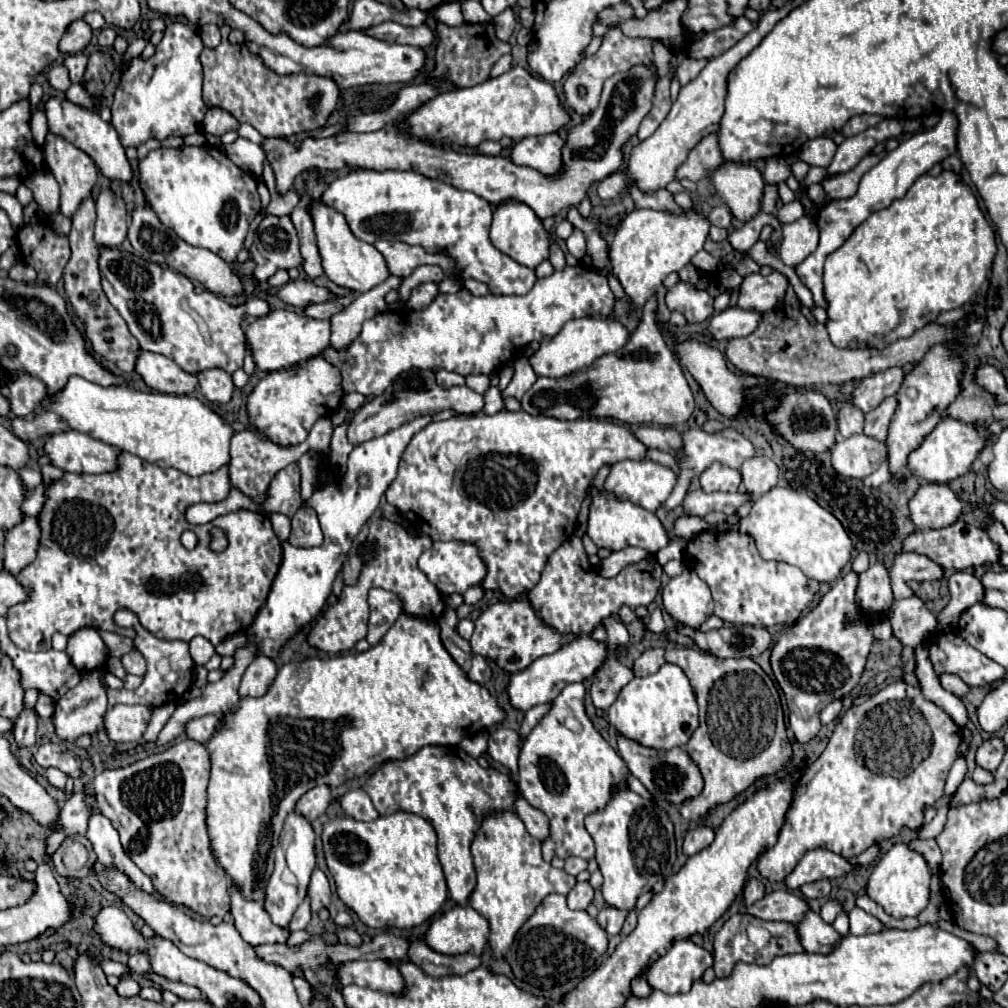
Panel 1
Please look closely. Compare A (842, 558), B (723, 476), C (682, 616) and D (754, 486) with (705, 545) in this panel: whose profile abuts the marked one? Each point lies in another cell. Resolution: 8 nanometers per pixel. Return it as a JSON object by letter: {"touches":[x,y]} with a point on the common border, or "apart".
{"A":{"touches":[777,560]},"B":"apart","C":{"touches":[705,583]},"D":"apart"}

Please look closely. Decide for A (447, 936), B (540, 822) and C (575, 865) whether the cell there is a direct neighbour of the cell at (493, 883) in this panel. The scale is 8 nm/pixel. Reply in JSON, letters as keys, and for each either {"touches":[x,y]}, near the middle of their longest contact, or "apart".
{"A":{"touches":[485,919]},"B":{"touches":[525,826]},"C":{"touches":[568,873]}}

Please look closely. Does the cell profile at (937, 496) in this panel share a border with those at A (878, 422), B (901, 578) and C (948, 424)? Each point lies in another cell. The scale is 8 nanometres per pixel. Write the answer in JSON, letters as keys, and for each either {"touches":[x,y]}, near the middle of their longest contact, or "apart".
{"A":"apart","B":"apart","C":{"touches":[936,482]}}

